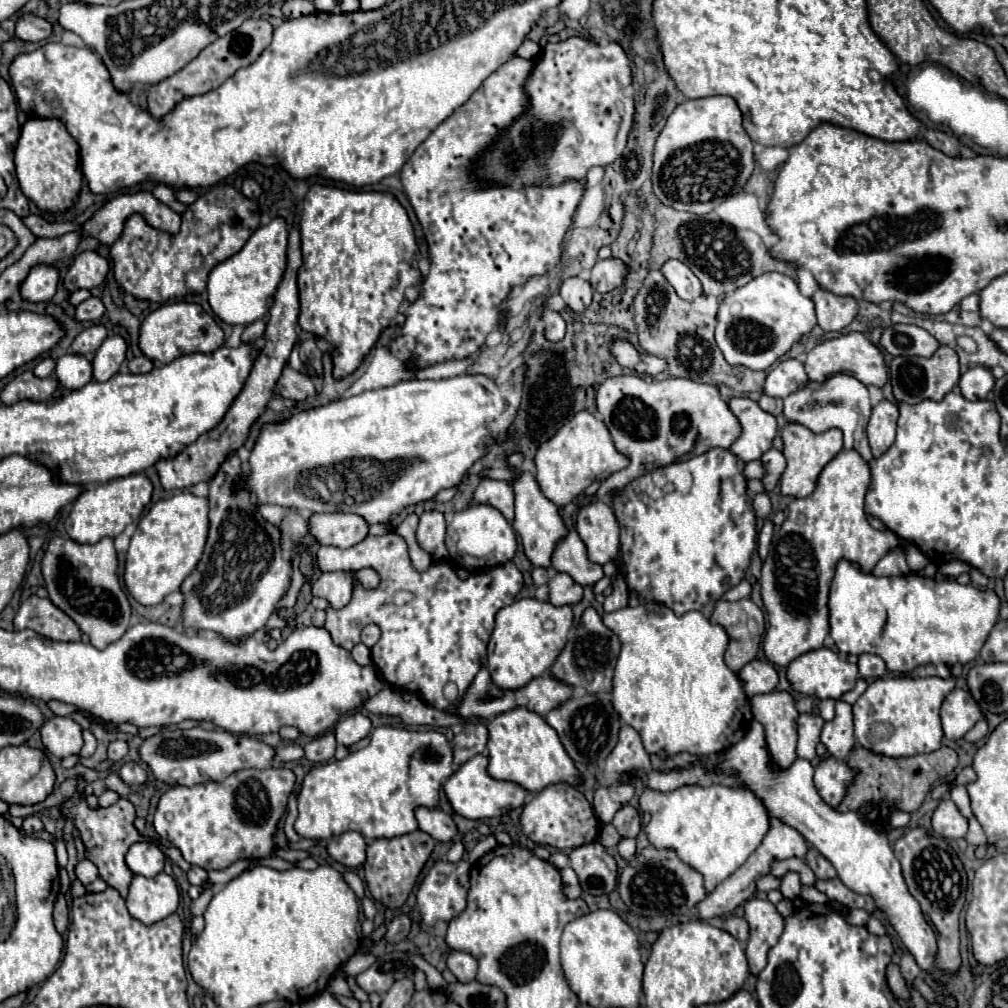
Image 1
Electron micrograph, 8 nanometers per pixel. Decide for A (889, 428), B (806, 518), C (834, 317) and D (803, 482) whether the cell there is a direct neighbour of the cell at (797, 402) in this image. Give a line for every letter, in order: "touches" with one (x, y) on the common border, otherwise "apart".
A: touches (866, 433)
B: touches (857, 452)
C: apart
D: touches (818, 432)

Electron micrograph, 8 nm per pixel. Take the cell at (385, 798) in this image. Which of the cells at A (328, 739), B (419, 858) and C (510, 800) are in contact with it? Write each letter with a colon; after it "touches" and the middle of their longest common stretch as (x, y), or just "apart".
A: touches (322, 762)
B: touches (394, 836)
C: touches (447, 777)

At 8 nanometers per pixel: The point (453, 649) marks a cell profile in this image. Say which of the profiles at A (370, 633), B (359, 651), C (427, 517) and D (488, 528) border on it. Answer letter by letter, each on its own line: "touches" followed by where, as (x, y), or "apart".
A: touches (379, 628)
B: touches (370, 656)
C: touches (442, 559)
D: touches (492, 566)

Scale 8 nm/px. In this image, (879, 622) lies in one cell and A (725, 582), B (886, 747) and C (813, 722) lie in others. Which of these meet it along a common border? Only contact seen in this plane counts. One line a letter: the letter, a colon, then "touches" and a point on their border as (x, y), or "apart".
A: apart
B: touches (897, 673)
C: apart

